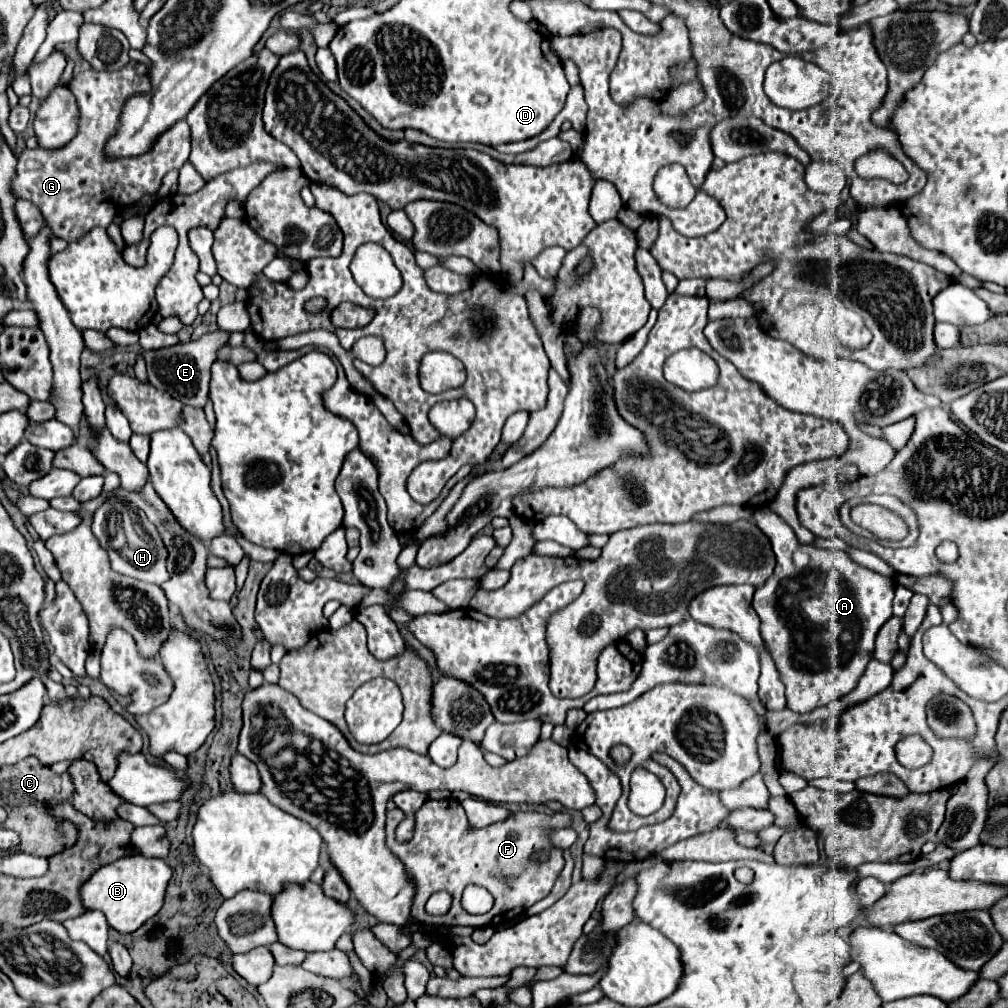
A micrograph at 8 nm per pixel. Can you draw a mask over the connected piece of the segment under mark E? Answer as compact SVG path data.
M217 330L217 332L207 332L199 340L191 342L179 342L175 346L167 346L161 350L149 350L143 352L143 358L147 362L147 372L149 372L149 382L163 390L169 392L173 398L181 400L187 406L203 408L207 404L207 392L209 392L209 380L211 380L211 364L217 360L217 350L229 342L229 332Z

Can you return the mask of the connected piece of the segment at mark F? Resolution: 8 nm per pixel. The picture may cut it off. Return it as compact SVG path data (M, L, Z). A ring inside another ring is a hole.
M455 798L445 800L425 800L425 804L415 812L415 834L409 842L399 842L395 838L395 828L405 818L403 810L391 808L387 812L387 846L405 864L407 872L417 884L417 896L413 900L413 916L417 920L447 924L447 926L499 926L513 924L531 904L543 900L559 872L563 870L563 852L549 842L551 828L563 828L573 824L569 812L557 812L553 816L541 812L515 812L507 820L495 822L481 830L469 830L465 810ZM537 852L545 852L545 860L533 860ZM467 884L485 886L493 898L495 906L485 916L467 914L461 908L461 892ZM435 892L449 892L453 902L445 916L429 916L425 912L425 902Z

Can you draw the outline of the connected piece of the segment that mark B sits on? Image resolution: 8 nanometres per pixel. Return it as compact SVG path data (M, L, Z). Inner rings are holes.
M129 856L129 858L117 860L115 864L99 868L81 886L81 900L87 910L103 912L111 928L115 928L121 934L131 934L139 930L141 924L157 916L157 910L163 906L169 880L171 880L171 868L165 860Z

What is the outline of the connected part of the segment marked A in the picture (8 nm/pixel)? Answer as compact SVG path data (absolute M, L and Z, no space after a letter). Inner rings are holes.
M767 506L757 508L753 512L753 520L761 528L761 532L771 540L771 546L777 556L775 572L763 586L757 588L753 598L753 608L761 618L763 640L769 646L773 660L777 664L777 670L781 672L781 680L787 688L785 690L787 706L793 712L811 712L837 698L843 698L857 686L873 654L875 634L893 616L891 602L893 602L895 584L893 580L887 580L885 576L853 562L845 552L835 552L835 550L829 552L813 544L807 544L807 546L799 544L793 528L789 528L789 524L785 524L785 520L781 520ZM797 550L807 552L811 558L805 568L797 568L791 560L793 552Z

